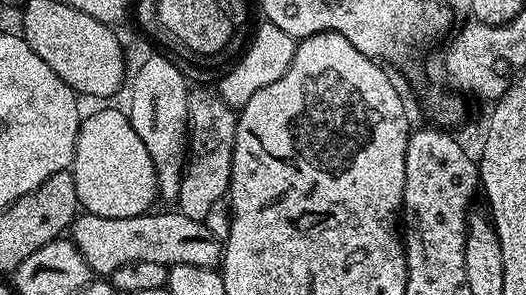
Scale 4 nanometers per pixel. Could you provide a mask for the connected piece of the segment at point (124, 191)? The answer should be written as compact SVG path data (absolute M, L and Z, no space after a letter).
M97 110L81 119L75 156L71 167L75 192L80 209L95 216L139 216L150 213L153 201L158 201L157 177L139 140L139 132L129 122L129 115L121 110Z

